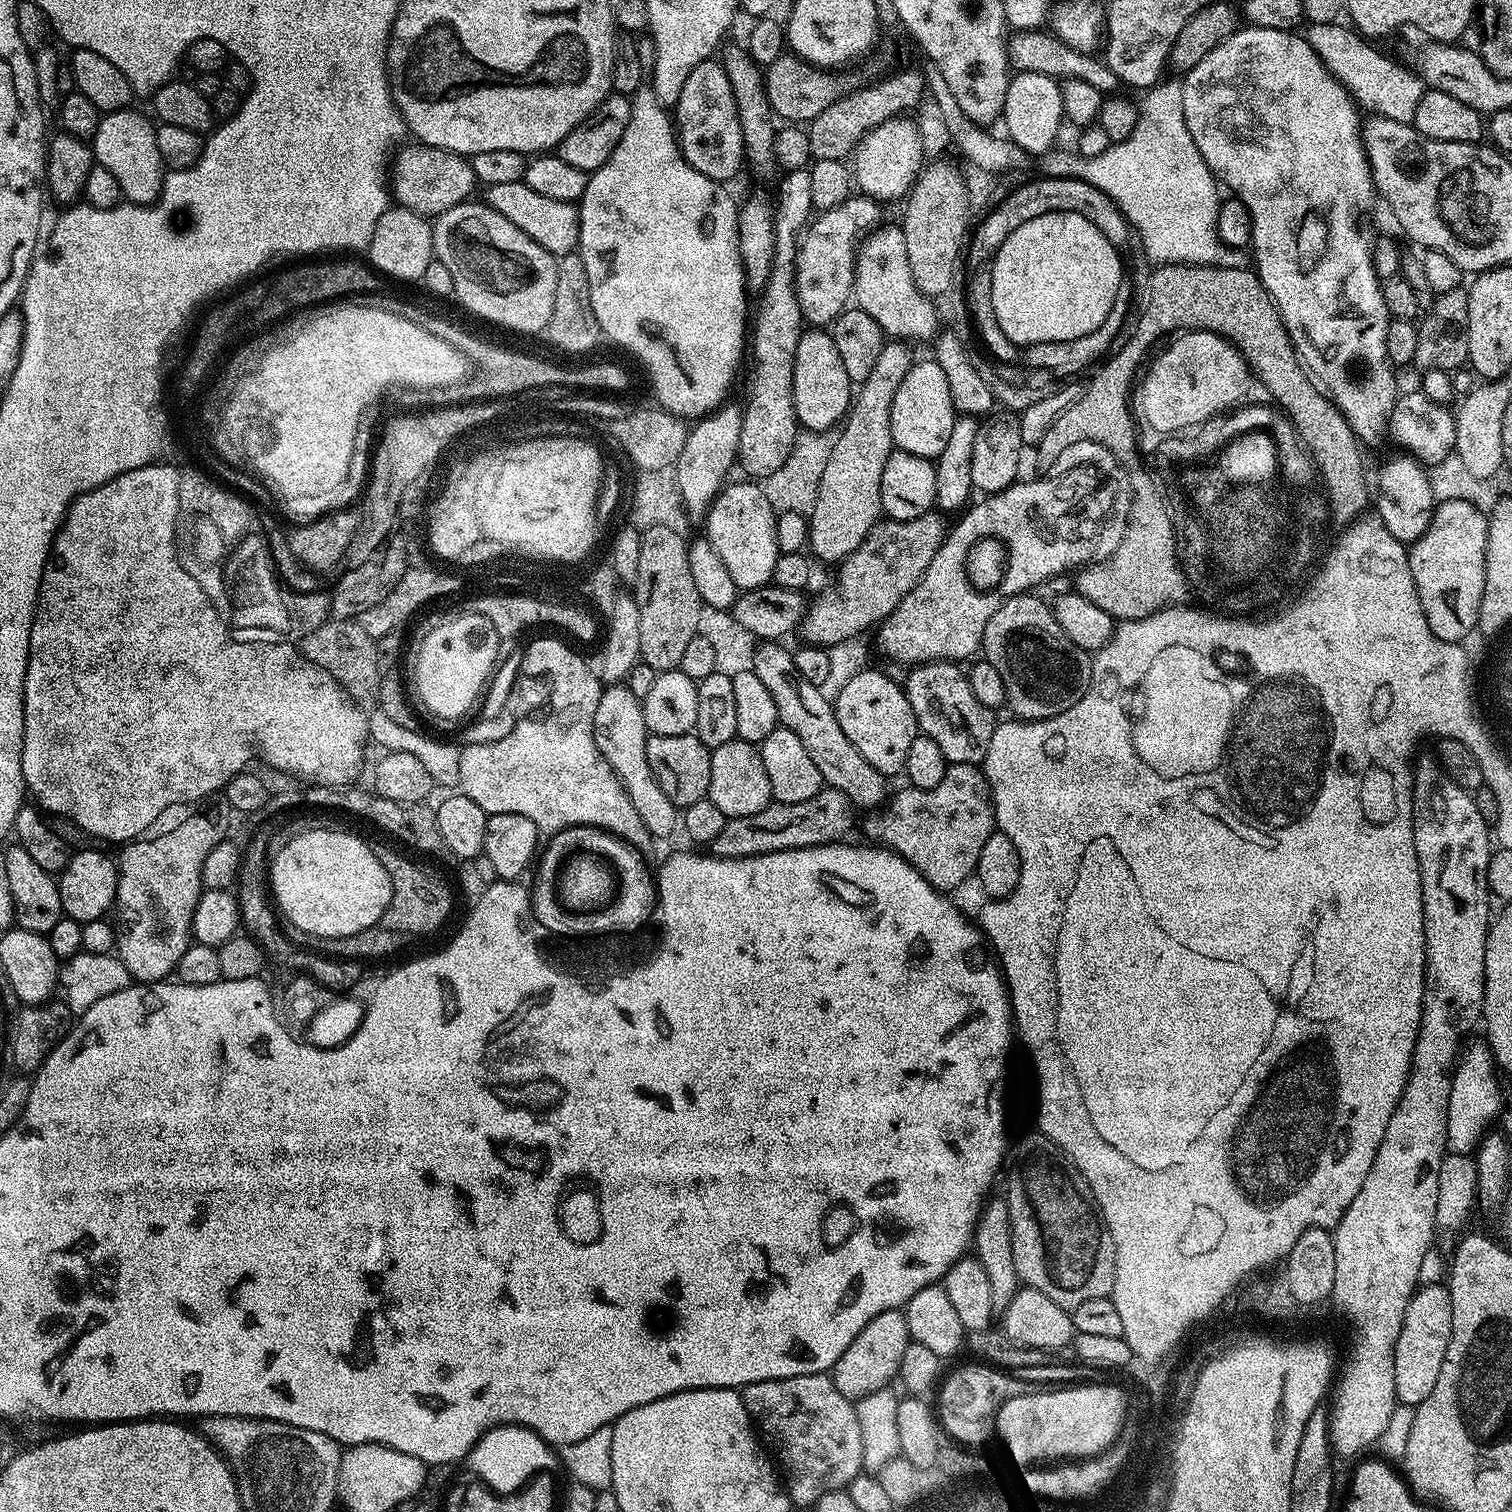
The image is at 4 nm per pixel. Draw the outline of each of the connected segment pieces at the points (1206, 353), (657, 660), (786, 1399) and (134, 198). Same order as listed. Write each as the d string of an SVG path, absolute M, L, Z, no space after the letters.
M1192 330L1187 333L1188 340L1176 340L1152 365L1140 384L1140 392L1133 391L1130 404L1134 416L1141 425L1153 428L1157 434L1174 432L1180 427L1200 424L1211 416L1219 416L1225 410L1231 409L1235 401L1244 392L1244 383L1250 380L1250 369L1243 356L1224 337L1216 332L1201 332Z
M646 528L643 529L640 538L640 549L638 550L638 574L634 581L634 595L636 597L636 605L640 613L638 614L638 638L640 639L640 660L649 664L653 667L653 670L657 674L661 672L674 672L679 669L680 663L682 662L682 654L685 653L686 646L689 645L690 640L697 636L696 631L698 630L698 614L702 607L700 599L698 598L698 589L694 586L694 578L690 575L690 558L688 557L688 545L687 539L683 540L680 537L681 533L674 528Z
M810 1374L754 1382L744 1385L742 1395L753 1425L763 1435L765 1432L776 1436L775 1459L782 1473L783 1487L793 1505L814 1506L822 1494L847 1489L855 1476L861 1475L864 1443L856 1405L838 1394L838 1386L834 1386L831 1375Z
M126 107L118 112L103 113L95 134L90 138L90 147L95 163L114 174L120 195L127 203L151 206L160 199L166 165L162 154L158 154L157 125L151 119L148 121L142 113L132 111L131 107Z

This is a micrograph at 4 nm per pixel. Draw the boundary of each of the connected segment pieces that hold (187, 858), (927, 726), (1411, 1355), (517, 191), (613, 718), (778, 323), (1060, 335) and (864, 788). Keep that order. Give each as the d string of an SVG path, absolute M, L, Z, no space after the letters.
M213 794L202 800L187 800L181 804L169 804L163 813L164 820L173 828L164 828L157 836L151 834L125 843L118 855L118 886L114 905L114 927L116 929L115 955L119 956L126 970L136 982L160 982L176 971L182 954L193 943L192 919L200 901L202 885L202 862L206 854L214 850L229 835L228 823L234 817L234 809L223 795Z
M935 660L932 664L915 665L909 672L912 673L908 676L906 691L917 729L938 742L949 764L979 765L986 758L986 750L990 750L998 717L993 709L978 702L974 690L970 690L965 669L956 662Z
M1443 1283L1417 1287L1406 1306L1402 1334L1398 1334L1394 1350L1394 1390L1401 1405L1415 1406L1430 1398L1438 1382L1438 1374L1442 1371L1442 1358L1446 1358L1451 1333L1452 1303L1447 1287Z
M523 180L505 182L502 186L487 186L486 194L488 194L486 203L491 208L498 210L498 214L502 214L502 218L508 219L509 222L514 222L514 226L518 226L518 230L522 230L522 234L534 238L534 242L538 242L538 246L542 246L551 256L559 258L579 249L580 209L575 203L562 202L558 198L546 198L545 195L538 194L535 190L530 190L530 186L525 184Z
M627 683L609 684L600 693L598 710L594 710L594 742L598 750L610 762L614 774L622 782L630 802L634 802L634 810L646 822L653 838L668 836L678 828L678 809L666 794L662 794L662 786L654 782L654 774L650 774L650 766L646 762L646 742L650 733L644 717L642 700L634 696Z
M808 168L794 170L780 184L780 209L774 212L776 245L772 265L762 291L760 305L755 305L756 325L750 328L750 360L752 377L748 380L748 401L740 420L740 437L736 455L745 477L763 478L774 474L796 441L798 421L794 406L794 354L798 354L798 338L805 331L806 321L799 305L796 289L796 254L798 241L813 215Z
M1054 212L1043 214L1041 217L1031 219L1030 222L1023 223L1022 226L1018 227L1018 230L1014 230L990 261L994 314L997 315L998 326L1002 328L1006 338L1017 346L1046 342L1066 343L1072 339L1082 338L1083 335L1088 335L1102 326L1113 315L1112 307L1116 304L1116 295L1120 292L1120 279L1124 276L1124 268L1120 265L1120 256L1116 252L1118 252L1117 245L1107 241L1105 234L1098 230L1094 222L1090 222L1089 219L1078 213Z
M780 642L761 643L752 663L752 671L758 674L758 679L774 697L780 724L798 734L802 746L806 746L806 754L810 754L814 766L818 766L818 774L822 774L827 787L842 790L842 794L846 794L846 798L850 798L857 809L878 807L888 796L889 781L878 770L874 770L874 766L870 766L862 754L858 754L854 742L850 742L842 726L838 726L833 701L829 697L827 700L817 685L806 682L806 678L798 674L792 652L782 645Z

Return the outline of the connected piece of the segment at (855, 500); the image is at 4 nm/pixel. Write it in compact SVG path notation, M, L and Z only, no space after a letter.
M892 338L885 343L882 354L878 354L878 362L874 362L874 370L870 370L870 378L859 381L858 387L855 389L854 399L849 407L847 417L839 429L839 432L841 431L840 437L837 435L832 441L830 462L826 462L826 470L822 470L822 482L816 495L816 507L810 513L810 548L811 551L816 551L817 557L815 556L815 559L817 561L819 561L818 559L833 560L833 562L845 560L851 552L858 550L858 546L862 546L862 542L868 537L869 530L881 519L880 495L882 494L882 470L886 470L886 458L890 458L890 454L894 450L892 431L890 430L890 406L894 402L894 394L898 394L898 386L902 386L902 378L906 378L906 374L910 374L914 363L914 355L912 356L911 350L906 345L908 344L900 338Z

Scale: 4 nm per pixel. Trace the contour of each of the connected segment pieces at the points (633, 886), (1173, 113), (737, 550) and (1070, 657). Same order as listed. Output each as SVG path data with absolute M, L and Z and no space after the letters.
M569 824L568 827L561 832L551 833L547 837L546 843L543 845L542 851L538 856L538 863L535 865L536 873L534 879L538 881L538 886L530 886L530 895L532 897L532 910L538 910L536 920L542 922L542 926L546 926L546 930L550 930L550 926L562 928L562 924L558 926L552 914L560 914L560 908L556 901L556 875L558 874L558 862L565 857L565 853L573 848L592 848L597 851L608 851L611 853L616 863L620 864L620 870L624 872L624 900L620 900L620 904L616 904L616 912L612 912L612 916L587 916L579 920L569 920L567 927L571 934L586 934L592 928L632 928L632 924L640 924L640 920L644 920L644 912L648 912L648 904L652 904L652 890L649 879L653 873L648 869L645 853L639 852L633 844L626 843L621 836L615 836L613 832L607 832L605 828L595 828L593 824Z
M1179 79L1167 80L1157 83L1143 93L1144 102L1142 100L1138 106L1140 117L1138 126L1134 126L1134 134L1117 144L1111 143L1104 153L1096 157L1086 158L1072 150L1049 150L1039 157L1039 171L1046 176L1073 176L1076 179L1084 179L1104 191L1120 208L1131 231L1140 235L1140 244L1144 247L1145 254L1156 258L1157 265L1203 264L1214 268L1239 268L1247 265L1250 260L1249 253L1247 256L1244 248L1232 248L1224 243L1216 229L1222 203L1221 189L1216 177L1206 166L1202 154L1198 154L1198 146L1194 146L1194 138L1190 138L1190 130L1186 130L1186 118L1182 110L1183 83Z
M756 482L729 483L707 509L708 532L706 538L718 550L718 558L730 570L737 589L763 588L772 584L776 560L781 554L776 541L777 513L766 502L763 487Z
M1033 594L1011 596L1002 602L1002 606L998 606L998 610L994 610L990 622L986 622L982 656L990 662L990 666L994 666L994 670L998 670L998 675L1006 686L1004 702L1007 711L1012 711L1009 713L1017 720L1031 722L1054 718L1070 710L1070 706L1080 701L1086 690L1092 687L1093 657L1074 646L1070 638L1066 638L1051 607Z

